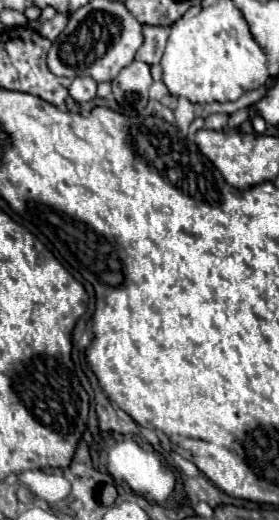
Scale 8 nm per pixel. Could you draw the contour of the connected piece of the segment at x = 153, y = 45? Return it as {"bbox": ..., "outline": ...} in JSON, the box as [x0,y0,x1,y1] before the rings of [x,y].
{"bbox":[136,25,170,65],"outline":[[[142,25],[142,35],[144,35],[144,43],[138,49],[136,59],[148,65],[159,64],[166,47],[166,39],[170,35],[170,27]]]}

